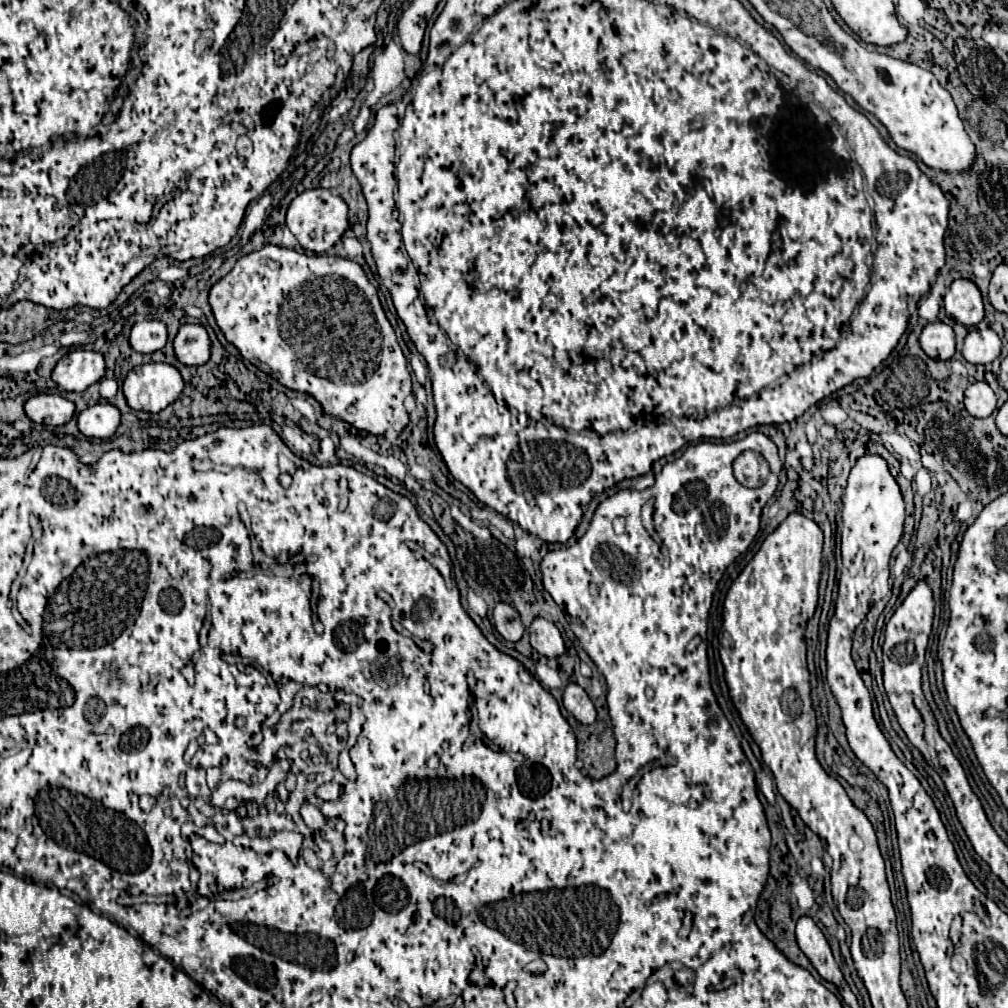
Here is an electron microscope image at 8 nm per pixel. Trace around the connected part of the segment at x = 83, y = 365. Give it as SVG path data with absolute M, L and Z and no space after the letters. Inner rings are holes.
M74 349L64 355L52 371L52 379L66 391L84 391L106 373L104 357L96 351Z

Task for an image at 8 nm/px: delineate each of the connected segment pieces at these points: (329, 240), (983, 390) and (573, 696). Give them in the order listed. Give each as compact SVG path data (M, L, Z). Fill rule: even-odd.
M310 189L300 193L288 207L286 211L286 227L294 233L302 249L314 251L314 253L324 253L328 251L344 231L348 229L348 207L342 197L334 197L328 189Z
M986 381L970 383L964 391L964 405L974 417L988 417L996 409L996 395Z
M570 683L566 689L564 689L564 699L562 699L564 707L568 713L572 713L580 723L584 725L590 725L596 721L596 709L590 701L590 697L586 695L586 691L576 685L576 683Z

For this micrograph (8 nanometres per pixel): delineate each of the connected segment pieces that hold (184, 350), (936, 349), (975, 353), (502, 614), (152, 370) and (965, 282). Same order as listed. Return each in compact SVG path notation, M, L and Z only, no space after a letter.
M184 323L174 339L174 351L184 365L204 365L210 359L210 337L202 325Z
M942 321L928 323L920 333L920 347L932 359L952 359L954 355L954 331Z
M974 327L968 331L962 347L962 357L974 365L988 365L1000 355L1000 337L990 327Z
M498 603L492 613L492 625L506 641L520 641L524 627L518 611L508 603Z
M144 363L128 373L124 395L132 409L158 413L174 403L184 389L184 379L174 365Z
M956 279L944 295L944 311L960 325L978 325L984 319L984 305L978 287L970 279Z

